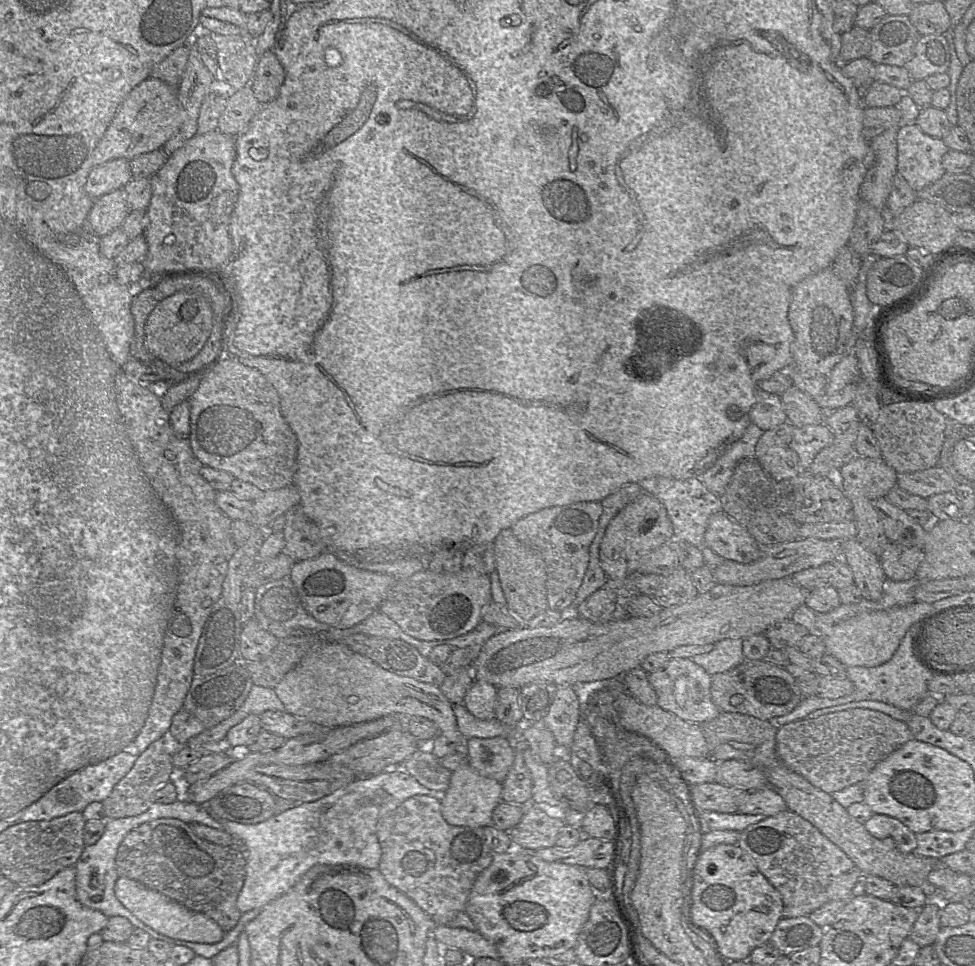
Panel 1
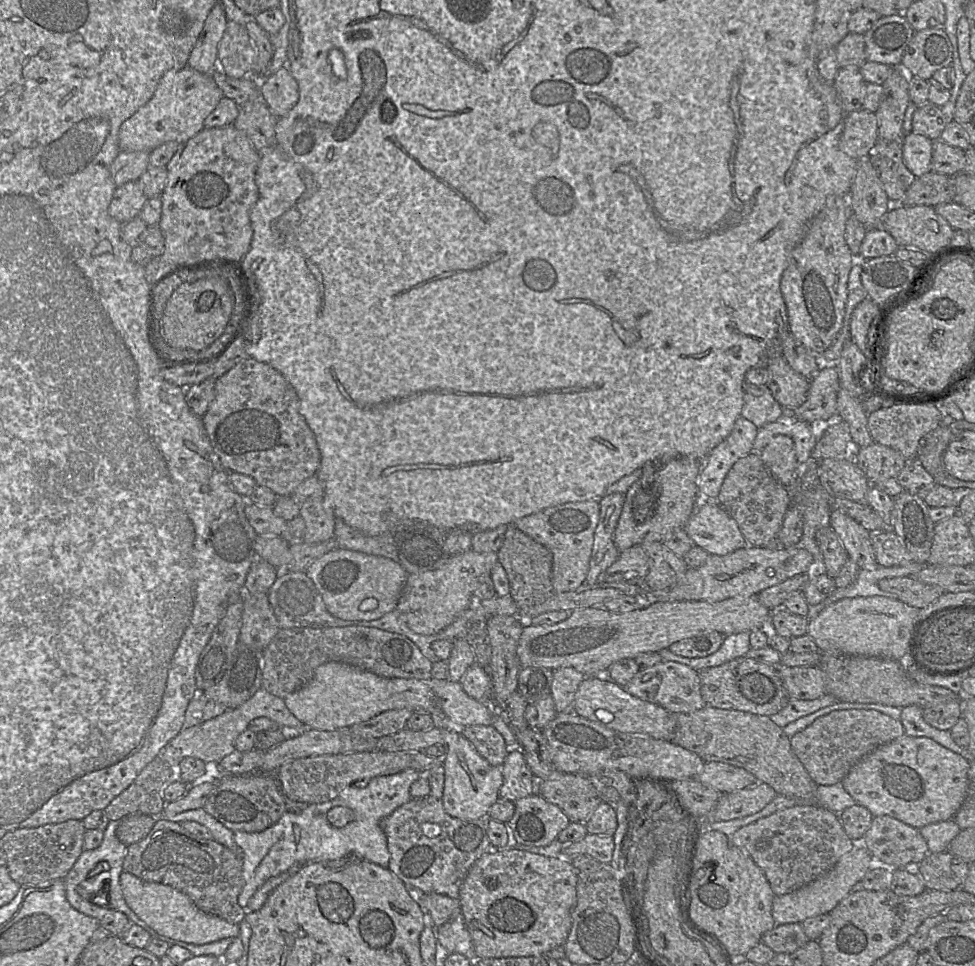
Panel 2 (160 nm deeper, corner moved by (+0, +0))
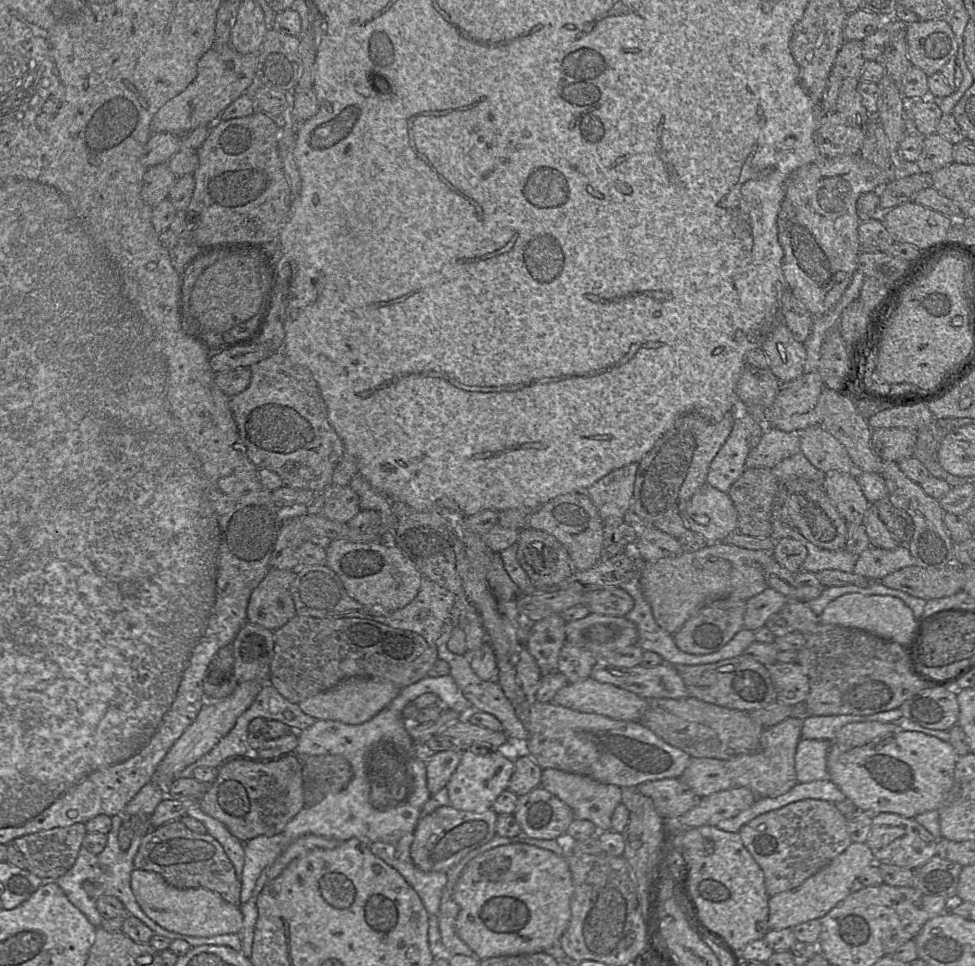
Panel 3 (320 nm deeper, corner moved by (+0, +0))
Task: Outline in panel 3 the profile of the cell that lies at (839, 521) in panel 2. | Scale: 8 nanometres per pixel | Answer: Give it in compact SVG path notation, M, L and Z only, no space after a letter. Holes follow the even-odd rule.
M831 470L825 473L827 496L848 524L864 524L870 503L858 484L856 475Z

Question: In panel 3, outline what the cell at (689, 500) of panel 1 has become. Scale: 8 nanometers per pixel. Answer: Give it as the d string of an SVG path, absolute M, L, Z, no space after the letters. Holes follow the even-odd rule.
M630 463L612 471L585 491L596 506L602 521L606 520L608 517L623 518L630 511L637 470L638 463Z

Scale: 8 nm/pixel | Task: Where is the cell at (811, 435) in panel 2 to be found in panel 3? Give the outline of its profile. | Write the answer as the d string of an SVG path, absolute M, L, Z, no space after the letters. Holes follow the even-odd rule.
M766 426L758 444L750 449L745 468L771 469L782 460L801 452L801 431L785 432L772 426Z

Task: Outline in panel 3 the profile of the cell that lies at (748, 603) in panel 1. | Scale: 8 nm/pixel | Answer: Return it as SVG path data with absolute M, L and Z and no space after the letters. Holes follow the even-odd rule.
M590 612L586 617L565 625L566 642L590 651L599 660L617 649L637 645L636 625L625 617Z

